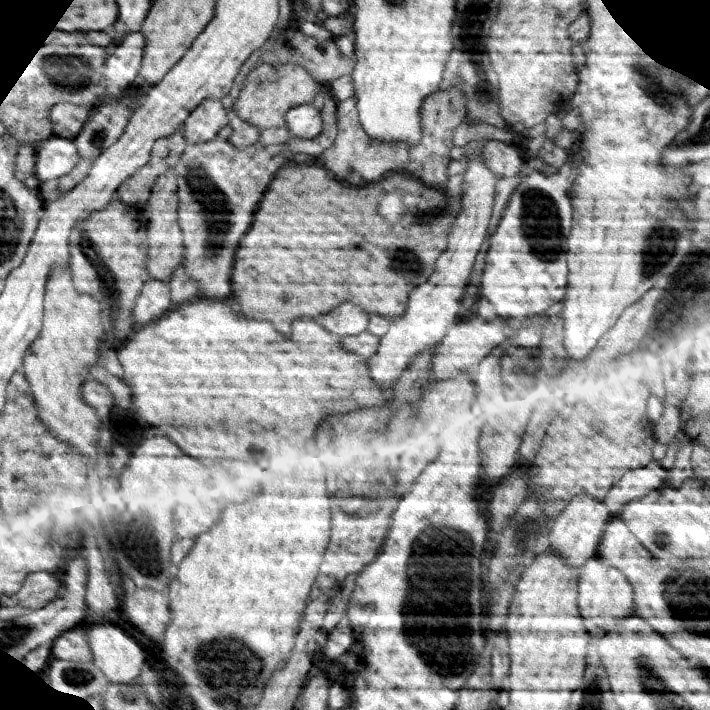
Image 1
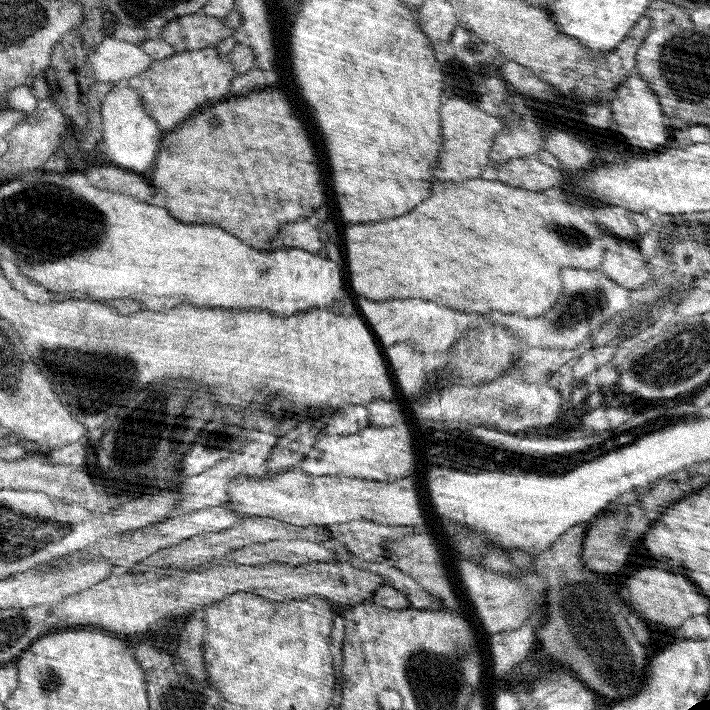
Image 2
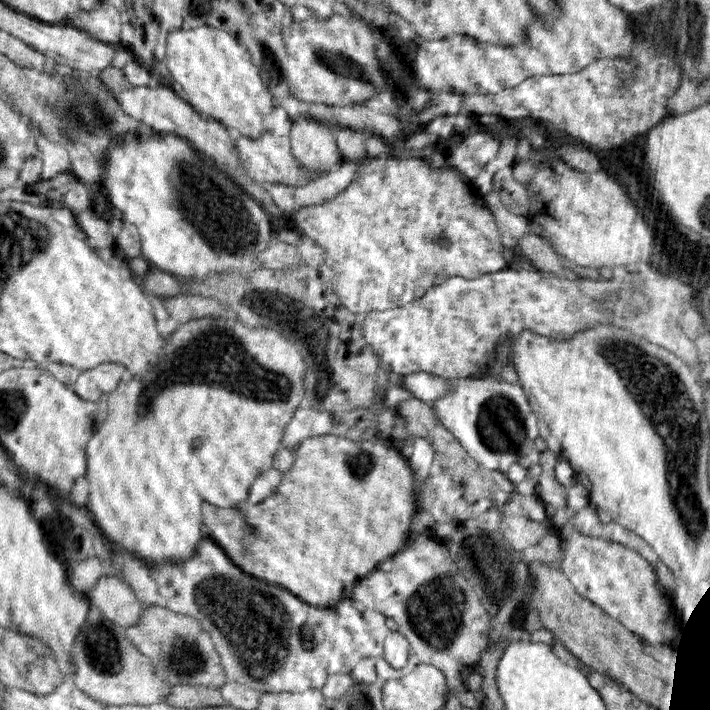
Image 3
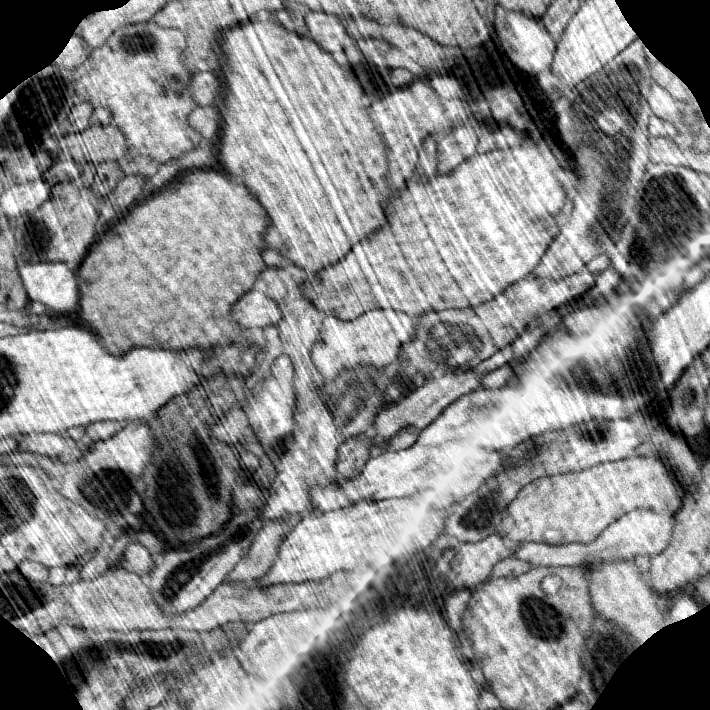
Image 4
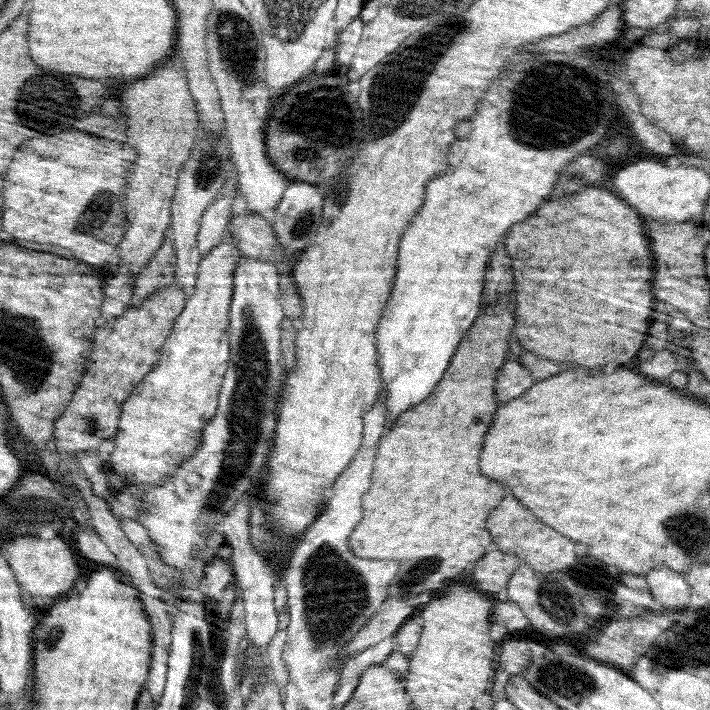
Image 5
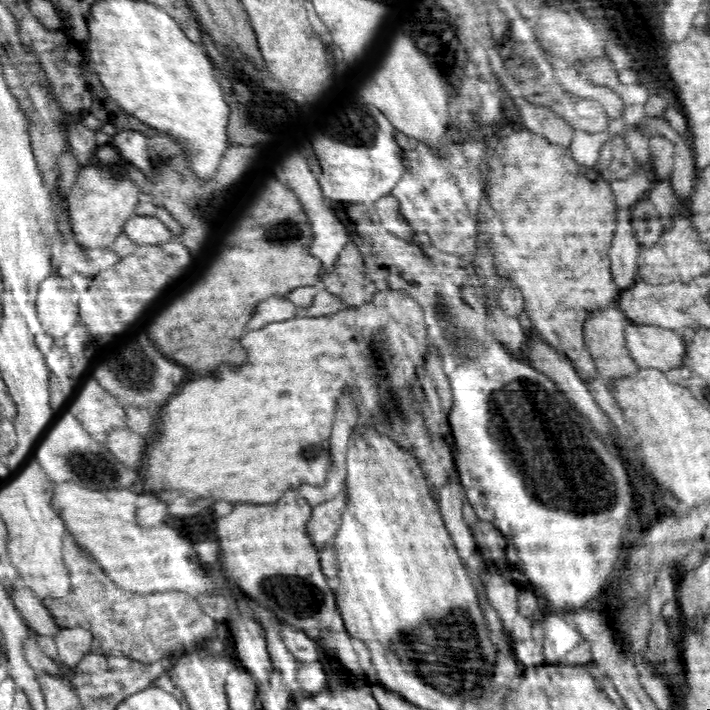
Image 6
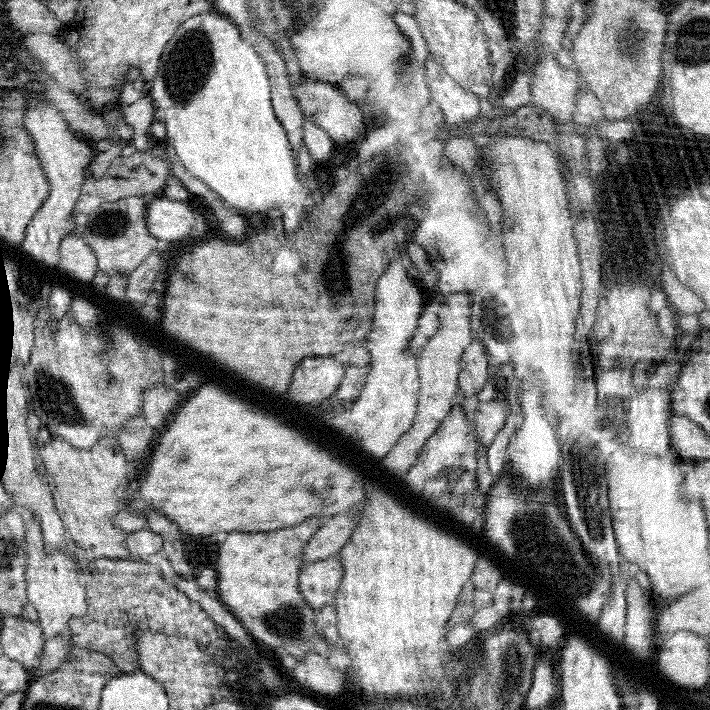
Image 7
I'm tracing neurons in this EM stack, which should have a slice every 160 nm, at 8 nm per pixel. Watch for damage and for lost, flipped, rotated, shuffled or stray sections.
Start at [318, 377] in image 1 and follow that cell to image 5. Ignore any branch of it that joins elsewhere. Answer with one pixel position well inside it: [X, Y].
[636, 474]

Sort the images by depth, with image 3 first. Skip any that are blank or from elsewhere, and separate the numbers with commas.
3, 6, 1, 7, 4, 2, 5

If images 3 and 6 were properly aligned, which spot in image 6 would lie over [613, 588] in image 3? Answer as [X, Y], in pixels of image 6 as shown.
[283, 32]

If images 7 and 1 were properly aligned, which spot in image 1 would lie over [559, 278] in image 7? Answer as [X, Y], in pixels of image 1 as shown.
[593, 341]

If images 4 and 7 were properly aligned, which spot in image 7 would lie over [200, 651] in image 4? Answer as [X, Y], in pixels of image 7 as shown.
[556, 97]

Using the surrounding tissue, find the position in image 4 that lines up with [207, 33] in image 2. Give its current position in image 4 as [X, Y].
[72, 145]

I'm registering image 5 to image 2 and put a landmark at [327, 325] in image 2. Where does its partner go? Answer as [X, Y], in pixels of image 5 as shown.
[390, 316]

